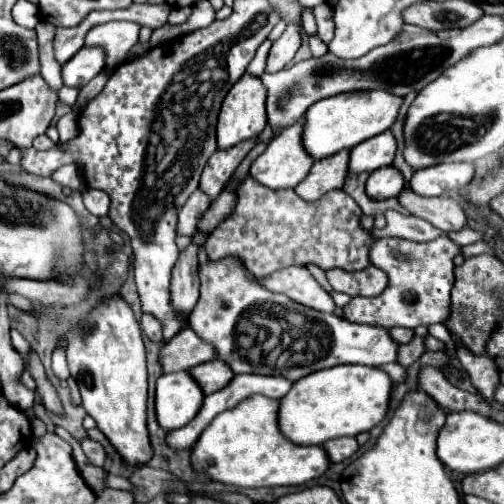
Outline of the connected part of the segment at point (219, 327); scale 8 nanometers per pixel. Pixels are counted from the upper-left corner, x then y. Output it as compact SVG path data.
M238 257L200 267L200 299L190 327L218 351L234 373L276 375L298 381L314 371L344 363L382 367L398 361L398 343L386 327L352 323L334 313L304 307L286 295L272 293L246 277Z

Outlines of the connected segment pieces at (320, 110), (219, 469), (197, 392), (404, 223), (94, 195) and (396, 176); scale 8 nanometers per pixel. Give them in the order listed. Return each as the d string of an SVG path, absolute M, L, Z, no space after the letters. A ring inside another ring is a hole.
M384 89L360 91L360 93L340 93L336 97L316 101L312 109L308 109L306 113L304 147L308 149L308 153L312 153L314 159L330 157L332 153L338 153L340 149L352 149L358 143L388 131L398 117L402 101L404 101L402 97L388 93Z
M250 395L234 409L220 413L194 445L192 463L212 479L238 487L278 487L304 485L324 475L330 459L322 445L296 445L288 441L278 427L280 401L264 395Z
M188 371L166 373L156 383L156 417L168 431L188 425L202 403L204 393Z
M388 209L384 213L386 227L384 229L370 229L372 239L378 237L404 237L415 242L425 242L443 236L443 231L436 229L428 221L422 221L414 215L402 215L398 211ZM433 237L433 238L432 238Z
M86 189L86 191L82 191L82 197L84 197L86 209L92 215L104 217L108 213L108 209L110 209L110 197L108 197L108 193L96 191L96 189Z
M380 167L370 173L366 181L366 193L370 199L398 197L404 189L404 177L396 167Z

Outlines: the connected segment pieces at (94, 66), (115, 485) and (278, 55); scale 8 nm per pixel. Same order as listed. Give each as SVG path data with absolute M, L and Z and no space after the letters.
M82 47L68 63L62 65L64 85L84 87L106 65L106 53L102 47Z
M108 474L106 479L106 485L108 488L118 489L118 490L126 490L131 491L133 489L133 485L128 478L115 476L112 474Z
M300 19L290 23L288 29L282 33L282 37L272 45L270 55L268 55L268 65L266 71L268 73L276 73L280 69L284 69L296 55L296 51L302 45L302 35L300 35Z

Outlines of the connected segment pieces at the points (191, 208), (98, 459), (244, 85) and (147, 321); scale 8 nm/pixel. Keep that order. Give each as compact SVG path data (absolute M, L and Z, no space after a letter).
M196 189L190 195L190 199L184 203L180 213L178 213L178 229L176 229L176 233L192 237L192 233L196 229L196 223L200 221L200 217L208 209L208 205L210 205L210 197L204 191Z
M84 439L82 441L82 451L84 451L84 455L86 455L90 465L102 467L102 463L104 463L104 449L102 449L100 443L96 443L92 439Z
M246 73L236 81L236 85L228 91L226 99L222 101L222 109L218 115L216 135L218 135L218 149L228 149L240 141L256 137L266 127L266 89L258 77Z
M142 315L142 321L140 321L140 327L144 331L144 335L154 341L154 343L160 343L162 341L162 333L160 333L160 323L154 319L154 317L148 317L148 315Z

